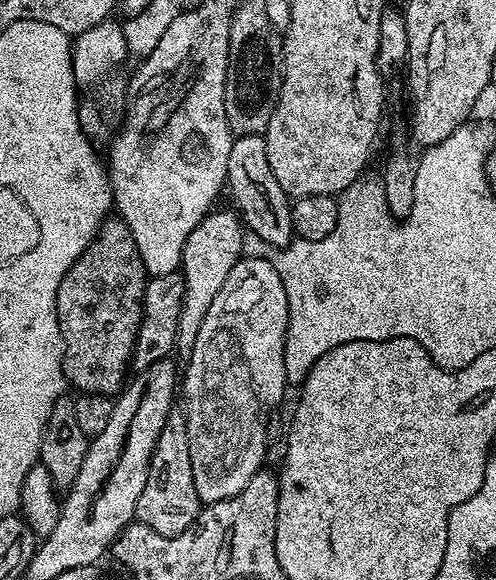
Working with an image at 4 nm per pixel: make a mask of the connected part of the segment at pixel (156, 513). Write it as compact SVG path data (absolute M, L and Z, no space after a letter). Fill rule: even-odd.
M173 411L166 420L158 442L155 443L147 483L144 484L143 493L139 498L136 520L151 527L151 531L157 531L159 535L174 537L191 527L202 508L203 503L195 491L195 475L191 471L185 414Z

